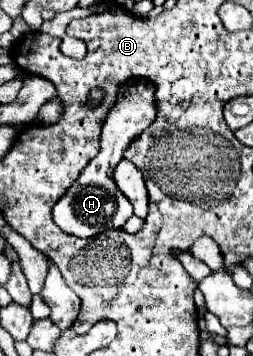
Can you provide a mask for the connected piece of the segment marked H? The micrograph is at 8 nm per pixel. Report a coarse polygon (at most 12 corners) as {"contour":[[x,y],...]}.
{"contour":[[129,83],[105,119],[99,155],[53,207],[79,239],[133,217],[113,179],[155,117],[153,85]]}

